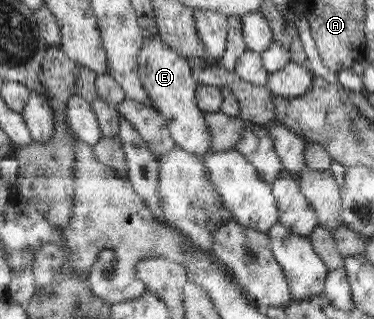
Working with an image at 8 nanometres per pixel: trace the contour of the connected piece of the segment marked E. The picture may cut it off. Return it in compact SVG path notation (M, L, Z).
M158 34L144 37L137 60L143 88L153 107L164 117L176 145L190 154L208 154L211 144L210 130L204 117L205 112L197 107L195 91L199 83L191 72L189 60L168 47Z

